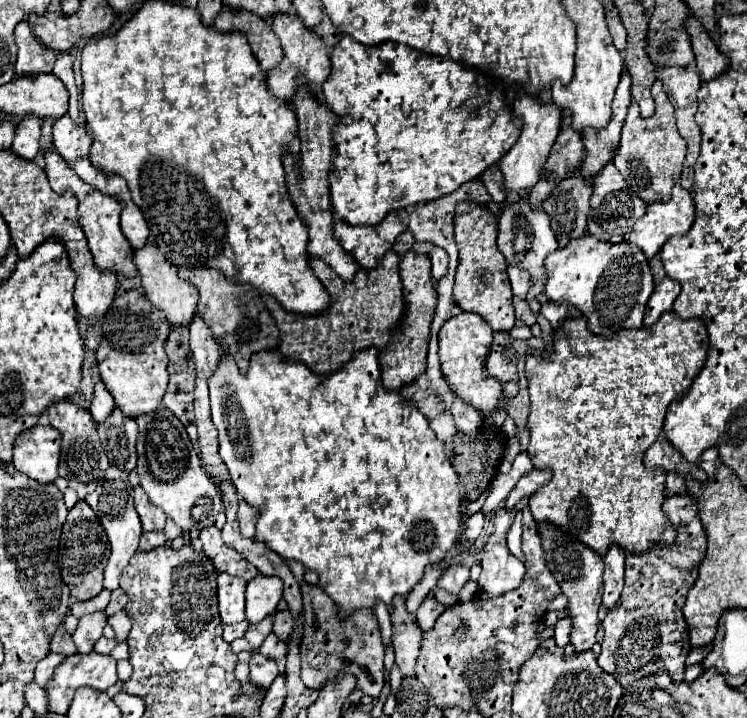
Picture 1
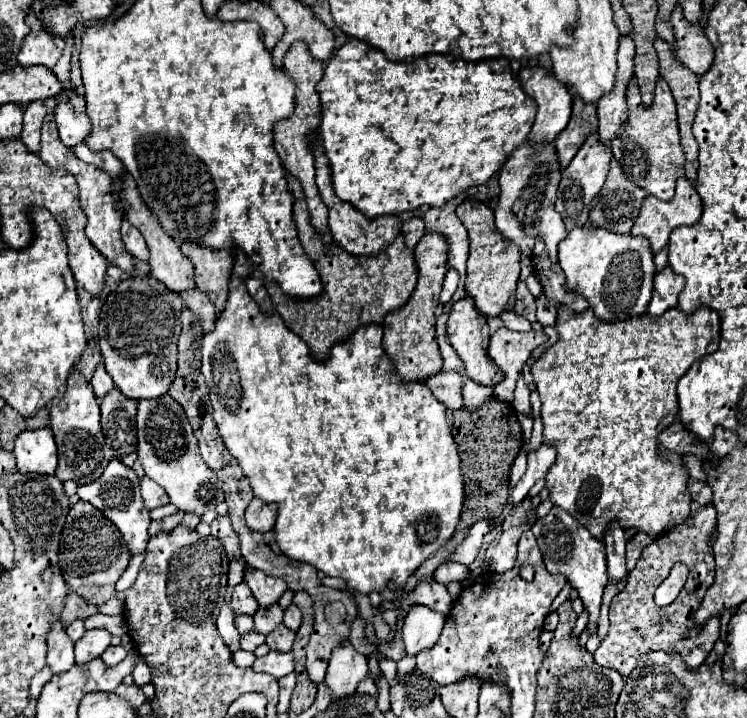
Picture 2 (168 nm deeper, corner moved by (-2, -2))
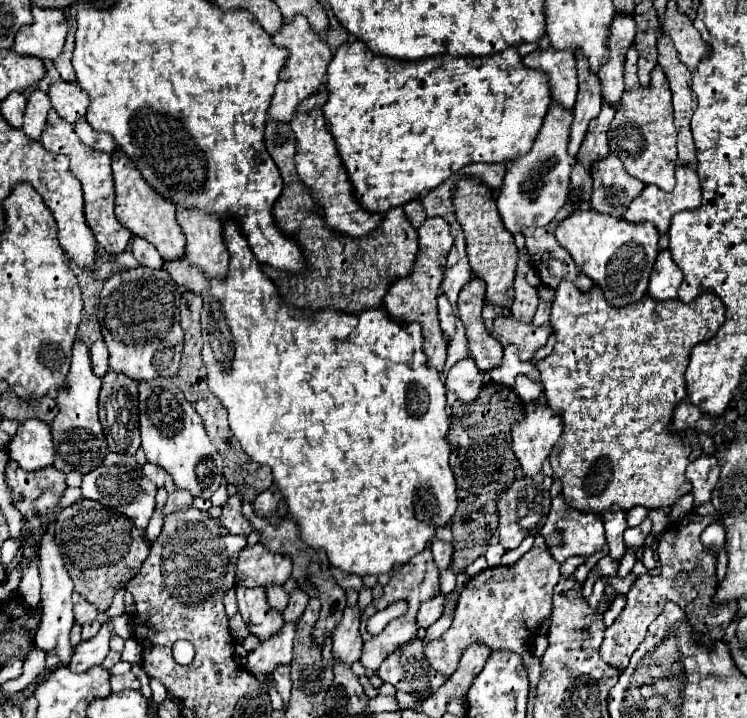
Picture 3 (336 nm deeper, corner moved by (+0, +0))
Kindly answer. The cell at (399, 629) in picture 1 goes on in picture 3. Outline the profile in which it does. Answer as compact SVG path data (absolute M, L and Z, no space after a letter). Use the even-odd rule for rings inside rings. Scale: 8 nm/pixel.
M436 595L434 599L430 599L430 601L420 605L418 625L422 625L426 629L434 621L438 621L442 617L442 613L444 613L444 595Z

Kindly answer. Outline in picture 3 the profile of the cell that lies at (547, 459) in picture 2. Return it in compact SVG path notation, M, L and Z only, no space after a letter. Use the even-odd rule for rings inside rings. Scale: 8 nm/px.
M536 403L532 413L526 413L522 421L514 423L512 449L522 465L524 475L536 475L542 469L544 459L550 455L554 443L562 435L562 419L548 405Z

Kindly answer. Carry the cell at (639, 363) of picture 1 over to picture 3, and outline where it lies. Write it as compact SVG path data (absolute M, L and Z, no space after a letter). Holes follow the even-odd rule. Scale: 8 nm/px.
M562 281L558 285L556 299L552 303L552 317L550 317L550 325L554 327L554 333L556 333L556 345L554 345L554 351L546 359L538 361L538 369L540 369L540 379L544 385L546 401L564 421L564 433L550 451L550 463L552 463L554 473L562 479L562 495L566 497L566 503L570 507L574 507L578 511L600 513L600 515L606 509L610 509L612 505L618 505L622 511L630 511L636 505L642 505L646 509L656 509L656 507L672 507L682 495L690 493L690 481L686 479L686 467L696 457L702 455L702 447L690 443L694 439L696 431L684 433L684 431L672 429L672 415L674 415L674 407L686 397L684 373L686 373L686 365L690 359L690 351L696 343L712 339L712 335L724 323L724 311L726 309L724 309L722 299L712 295L712 291L702 293L692 303L682 303L680 299L666 299L666 303L654 303L654 299L650 299L646 295L646 299L640 299L638 303L630 303L630 307L610 307L610 303L606 303L604 295L598 291L598 285L594 285L586 293L578 291L578 287L574 287L574 283L570 283L570 281Z

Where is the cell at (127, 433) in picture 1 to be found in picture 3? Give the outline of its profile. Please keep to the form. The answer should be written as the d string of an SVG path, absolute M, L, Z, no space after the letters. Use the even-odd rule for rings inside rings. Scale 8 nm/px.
M106 371L102 377L100 391L100 423L108 441L108 449L114 453L134 455L140 447L140 429L138 429L138 383L126 375L118 375L116 371Z

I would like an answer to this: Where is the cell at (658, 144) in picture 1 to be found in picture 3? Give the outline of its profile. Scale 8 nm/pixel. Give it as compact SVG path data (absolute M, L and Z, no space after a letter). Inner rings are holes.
M630 45L624 69L626 89L608 131L608 145L610 151L614 151L620 157L620 161L624 163L626 171L632 177L640 179L642 183L652 183L662 187L664 191L670 191L676 183L674 167L678 157L676 157L676 127L672 119L672 99L670 99L668 79L662 67L656 65L650 75L652 77L650 85L642 87L636 75L636 61L638 61L638 51L634 49L634 45Z

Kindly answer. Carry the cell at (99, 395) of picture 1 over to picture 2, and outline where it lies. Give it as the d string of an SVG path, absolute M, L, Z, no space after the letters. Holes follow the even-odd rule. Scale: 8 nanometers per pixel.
M100 365L100 367L96 369L96 373L92 375L90 383L92 383L92 389L94 389L94 393L96 393L98 399L106 397L106 395L110 393L110 389L114 389L114 383L112 383L112 379L108 377L104 365Z

